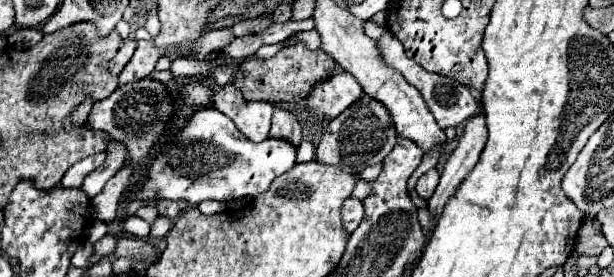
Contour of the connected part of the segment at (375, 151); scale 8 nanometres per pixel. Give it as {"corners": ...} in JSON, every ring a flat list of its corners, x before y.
{"corners":[[363,95,357,103,353,103,347,111,343,111,327,125,327,131,321,135,321,141,315,149,315,161,323,165,335,165,347,173,359,175,365,167,381,163,383,157,395,147,395,143,397,135,391,115,379,101]]}

